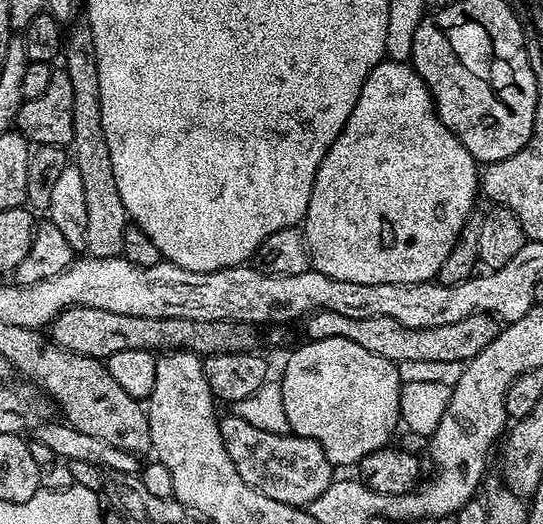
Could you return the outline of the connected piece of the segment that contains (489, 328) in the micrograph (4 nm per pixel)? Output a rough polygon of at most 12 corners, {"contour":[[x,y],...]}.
{"contour":[[316,310],[310,341],[353,340],[396,364],[466,363],[497,333],[496,319],[409,328],[389,316]]}

